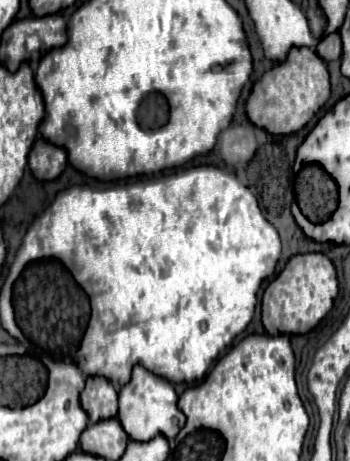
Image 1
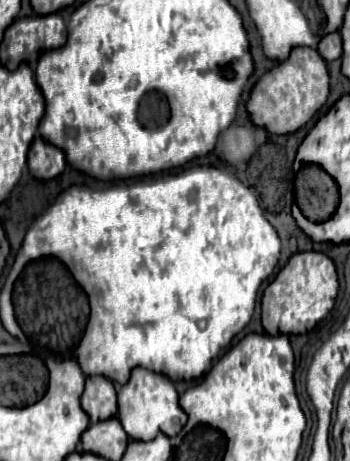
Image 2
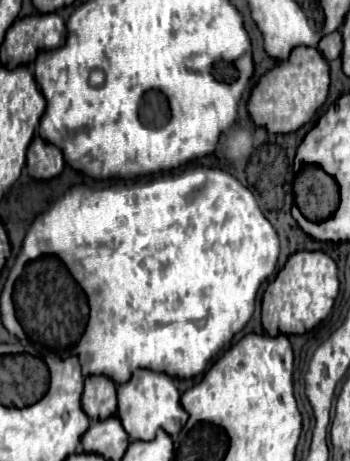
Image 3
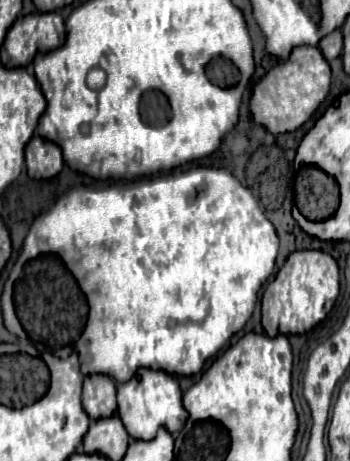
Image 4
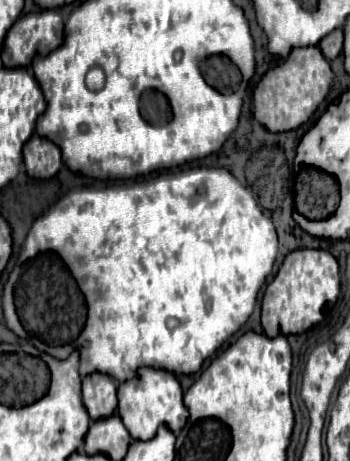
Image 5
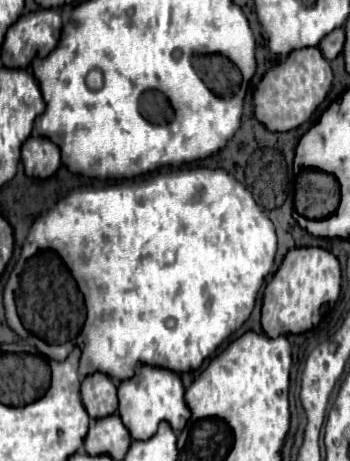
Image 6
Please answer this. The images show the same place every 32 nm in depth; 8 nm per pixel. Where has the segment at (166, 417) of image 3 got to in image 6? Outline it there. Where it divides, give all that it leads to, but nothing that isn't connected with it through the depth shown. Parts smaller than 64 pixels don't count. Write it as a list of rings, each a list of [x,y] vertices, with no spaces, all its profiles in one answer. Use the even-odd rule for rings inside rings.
[[[140,366],[136,376],[130,380],[120,382],[118,386],[118,414],[124,420],[124,426],[128,428],[130,436],[134,440],[148,440],[156,434],[156,428],[160,422],[168,422],[172,430],[178,434],[188,418],[190,410],[184,402],[184,386],[176,372],[164,370],[164,368],[152,368],[152,366]]]

